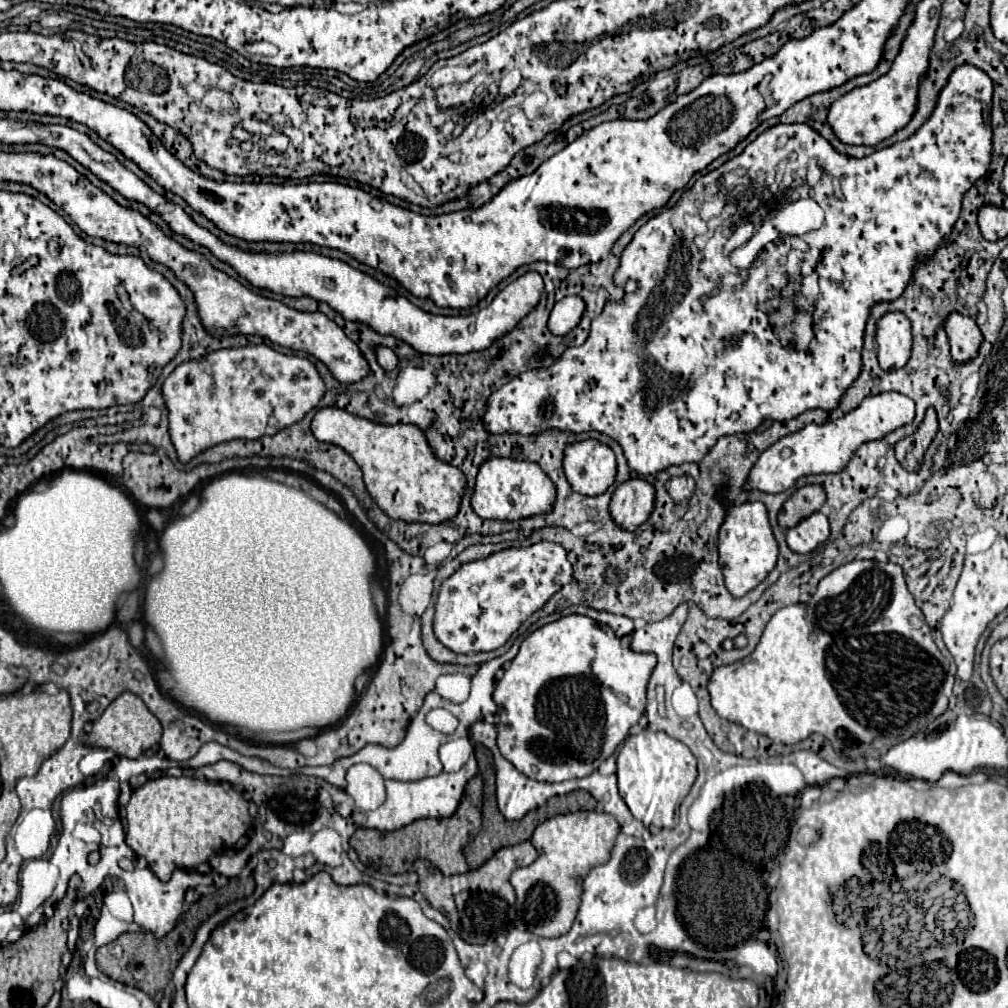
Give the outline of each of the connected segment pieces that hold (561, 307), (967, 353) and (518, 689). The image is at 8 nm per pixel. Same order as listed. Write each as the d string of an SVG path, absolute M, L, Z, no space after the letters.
M566 296L564 300L560 300L552 314L550 314L550 320L548 320L548 328L562 336L562 334L568 334L578 322L580 322L580 316L584 312L584 302L582 298L578 296Z
M952 312L944 320L944 330L950 340L950 352L954 362L966 362L978 354L978 346L982 342L982 332L976 320Z
M570 614L544 624L522 642L520 652L492 694L498 704L500 754L532 780L562 782L592 774L644 714L646 684L654 666L654 654L638 654L624 648L608 624L600 624L588 616Z

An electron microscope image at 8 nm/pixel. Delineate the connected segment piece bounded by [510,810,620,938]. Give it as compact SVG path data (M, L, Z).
M596 810L560 814L536 826L530 842L538 850L538 858L530 866L514 870L510 878L516 890L516 910L532 934L556 938L572 928L580 906L582 880L594 866L608 862L618 832L616 818Z

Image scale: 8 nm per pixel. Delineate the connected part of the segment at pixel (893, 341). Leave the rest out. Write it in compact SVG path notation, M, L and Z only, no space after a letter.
M888 312L876 324L878 362L882 370L902 368L910 358L912 332L906 314Z

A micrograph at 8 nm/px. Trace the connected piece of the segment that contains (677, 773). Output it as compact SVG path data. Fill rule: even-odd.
M650 728L642 730L638 736L624 740L618 752L618 788L626 806L638 820L646 820L648 808L652 804L650 824L658 828L676 826L676 810L684 796L690 792L696 780L696 758L686 744L668 736L666 732L654 732Z

